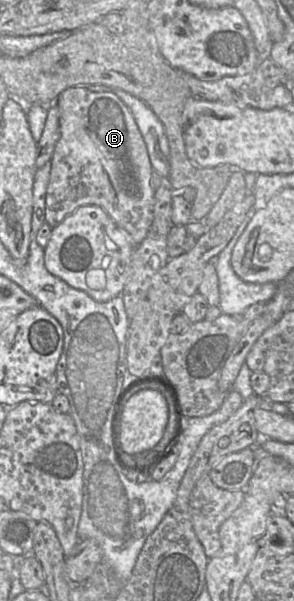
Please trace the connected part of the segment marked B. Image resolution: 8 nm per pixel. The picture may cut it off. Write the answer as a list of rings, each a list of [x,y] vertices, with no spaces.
[[[83,86],[65,89],[54,105],[59,110],[60,138],[51,159],[45,223],[52,228],[56,227],[77,208],[94,205],[106,211],[116,225],[128,234],[132,243],[141,243],[153,221],[154,170],[147,146],[131,111],[115,93],[95,92]]]

